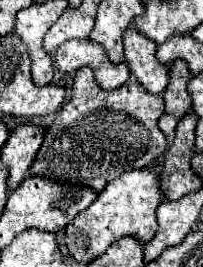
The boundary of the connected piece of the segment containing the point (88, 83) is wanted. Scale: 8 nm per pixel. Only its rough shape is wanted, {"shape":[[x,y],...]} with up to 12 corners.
{"shape":[[82,67],[30,173],[100,193],[166,151],[162,95]]}

